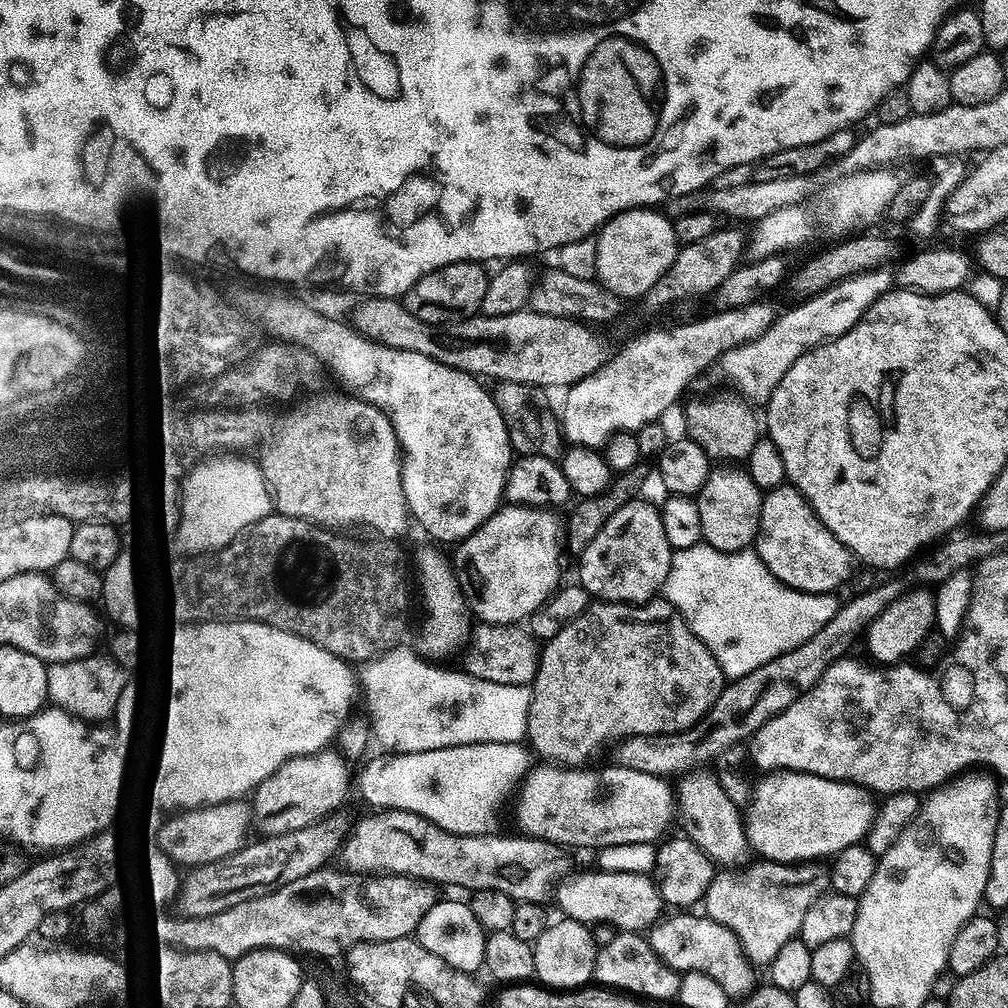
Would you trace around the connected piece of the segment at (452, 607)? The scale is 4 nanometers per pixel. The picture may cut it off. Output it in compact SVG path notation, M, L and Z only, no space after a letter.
M420 548L416 552L416 568L414 564L414 572L420 575L420 592L424 595L424 625L420 628L420 646L418 652L420 656L427 658L432 662L444 662L447 656L452 656L460 647L467 645L470 640L470 633L474 628L474 620L470 615L468 601L466 599L465 589L462 587L457 569L454 567L453 561L448 560L439 552L441 549L436 548Z

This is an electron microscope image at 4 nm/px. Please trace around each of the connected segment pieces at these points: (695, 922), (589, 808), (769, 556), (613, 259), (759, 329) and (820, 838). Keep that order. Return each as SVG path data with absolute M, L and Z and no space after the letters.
M684 910L672 914L676 916L669 920L664 918L653 924L646 936L652 943L652 949L677 972L701 972L714 978L714 982L718 982L718 986L722 986L730 998L747 997L757 987L757 969L744 953L740 940L730 930L726 930L726 926L714 922L709 916L691 916L692 914L691 911Z
M540 762L540 765L529 767L528 775L520 781L520 828L525 836L533 836L535 840L549 840L552 844L572 848L593 848L599 850L606 846L618 846L619 844L633 844L634 842L646 842L647 844L659 841L665 835L668 823L674 820L674 790L669 781L662 776L654 774L642 774L642 770L626 770L609 766L609 768L588 768L589 766L561 766L551 762Z
M787 482L781 484L779 488L767 489L763 493L763 498L754 550L762 558L766 570L770 570L770 574L774 574L774 578L778 578L786 586L803 592L835 593L836 588L842 587L843 589L854 573L852 551L842 542L838 542L838 538L834 538L830 530L826 530L826 526L810 506L808 499Z
M652 206L627 208L611 216L595 237L597 264L595 279L625 301L642 298L670 270L678 251L676 225Z
M763 299L755 300L734 310L713 311L705 320L692 320L689 324L676 324L673 328L652 328L636 336L625 348L605 359L604 365L594 374L582 378L563 393L564 416L562 414L563 439L569 445L580 444L583 448L603 449L608 437L615 432L633 432L638 428L661 419L660 415L683 394L688 383L700 375L711 363L724 357L730 349L742 346L758 338L768 329L774 319L774 311L764 304Z
M781 770L761 777L755 781L743 813L748 846L757 857L779 864L820 862L867 837L877 810L867 788L805 772Z

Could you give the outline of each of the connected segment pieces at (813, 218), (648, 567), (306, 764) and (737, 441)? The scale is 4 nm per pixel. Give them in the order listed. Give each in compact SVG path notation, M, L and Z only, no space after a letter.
M888 166L877 168L865 168L863 170L845 171L845 176L840 176L837 180L829 182L825 188L820 188L811 193L806 200L799 204L790 204L780 210L774 210L772 214L766 214L761 220L755 221L752 232L752 256L757 260L765 260L768 256L784 254L787 248L800 248L803 244L808 244L817 236L824 242L836 242L847 237L849 233L863 233L871 229L871 224L876 224L887 213L890 206L890 198L898 194L902 183L901 177L896 177L892 173L893 169Z
M637 498L622 506L594 534L594 542L579 553L580 576L578 583L596 600L609 600L619 604L644 604L663 589L666 574L670 574L673 549L666 542L660 509Z
M332 751L293 756L254 789L258 808L264 815L265 833L280 836L283 832L302 830L302 826L316 824L341 807L340 803L348 796L348 787L351 784L353 787L354 772L348 769L349 761L339 751Z
M735 391L716 392L713 396L700 396L684 408L687 439L694 441L712 462L744 462L754 442L762 439L762 420L755 416L753 405Z

